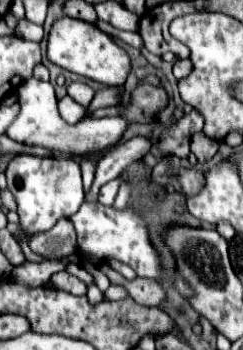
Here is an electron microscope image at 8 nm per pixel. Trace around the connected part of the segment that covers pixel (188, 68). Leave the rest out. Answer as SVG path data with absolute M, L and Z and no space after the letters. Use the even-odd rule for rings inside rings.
M179 59L173 66L173 74L179 80L188 76L193 69L190 59Z

